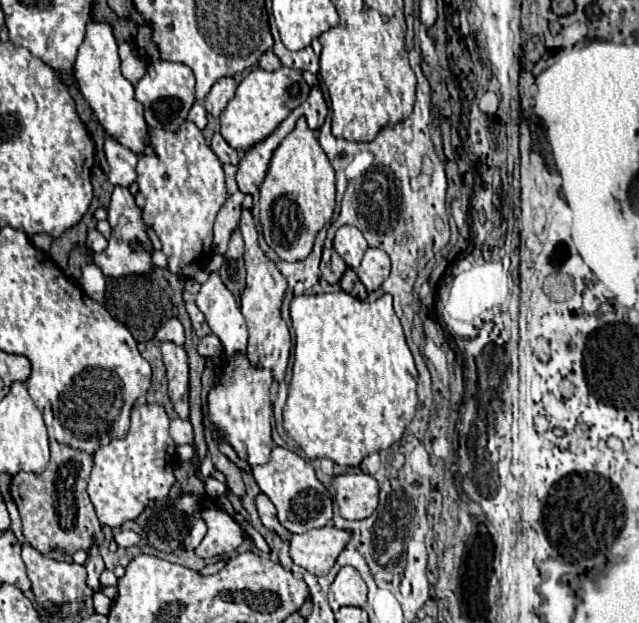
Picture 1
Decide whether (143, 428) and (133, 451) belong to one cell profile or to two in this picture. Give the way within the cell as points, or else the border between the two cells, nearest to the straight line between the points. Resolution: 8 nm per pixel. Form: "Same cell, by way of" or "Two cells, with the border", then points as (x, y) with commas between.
Same cell, by way of (143, 439)

